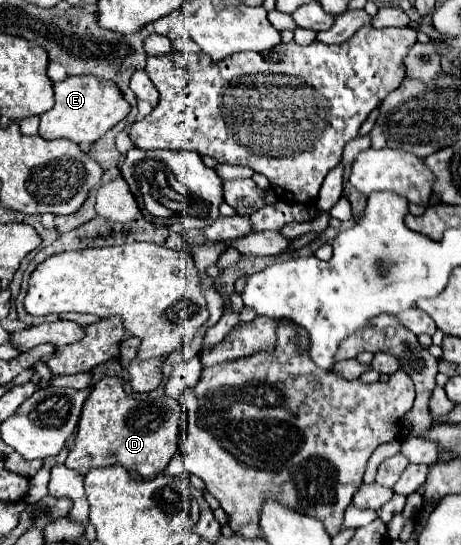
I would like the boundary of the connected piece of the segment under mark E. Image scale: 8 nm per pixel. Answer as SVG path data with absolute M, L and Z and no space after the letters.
M91 75L67 77L59 83L53 83L53 91L55 91L55 105L41 115L41 123L39 123L39 135L43 139L67 137L75 143L95 143L113 125L125 119L127 113L131 111L129 103L123 99L115 83Z

